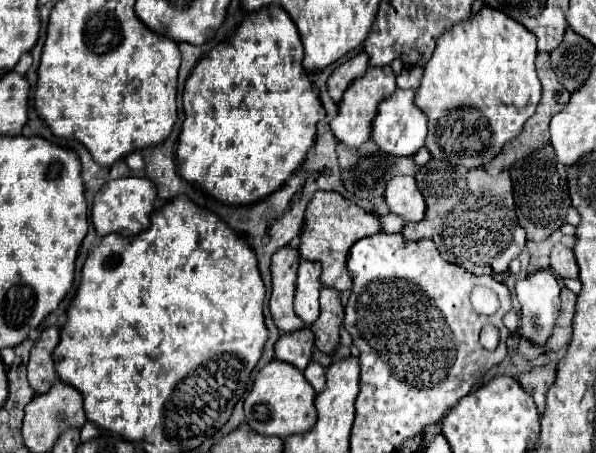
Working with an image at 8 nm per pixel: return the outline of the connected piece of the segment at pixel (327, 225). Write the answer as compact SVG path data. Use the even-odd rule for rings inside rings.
M317 191L305 211L305 225L301 233L301 257L309 261L319 261L321 263L321 283L325 287L333 287L337 291L347 291L353 287L351 275L347 271L347 255L349 249L353 247L355 241L361 237L377 235L381 233L381 219L365 211L363 207L355 205L353 201L345 199L341 193L329 193L329 191Z

